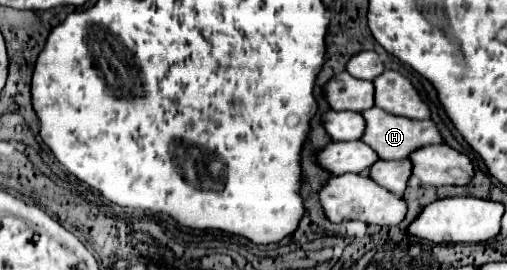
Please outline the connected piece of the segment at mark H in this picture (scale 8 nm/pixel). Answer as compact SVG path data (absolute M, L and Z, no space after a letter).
M372 107L368 111L362 113L364 119L368 119L368 131L364 133L364 143L368 143L378 155L384 160L404 160L410 157L410 153L414 153L420 147L426 145L436 145L436 143L444 143L444 137L440 135L440 129L434 121L414 121L408 117L398 117L392 115L380 107Z

